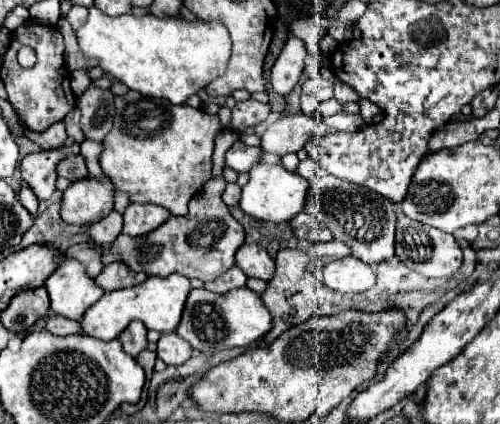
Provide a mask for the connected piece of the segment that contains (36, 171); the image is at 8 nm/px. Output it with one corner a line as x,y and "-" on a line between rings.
76,146
70,148
56,148
56,150
42,150
34,154
26,154
20,160
22,178
28,182
32,192
38,200
48,200
56,190
56,164
70,154
76,154

